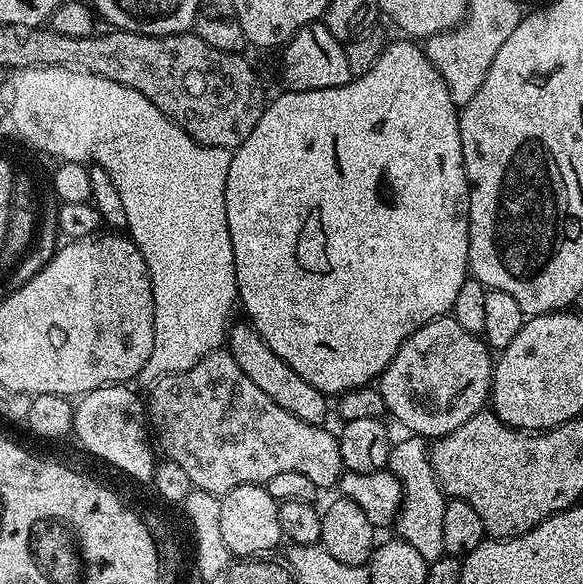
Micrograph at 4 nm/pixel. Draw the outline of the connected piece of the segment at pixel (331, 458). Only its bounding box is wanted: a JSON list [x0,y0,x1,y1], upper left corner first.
[145,351,345,495]

